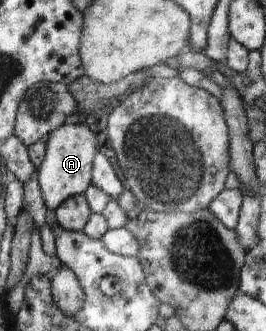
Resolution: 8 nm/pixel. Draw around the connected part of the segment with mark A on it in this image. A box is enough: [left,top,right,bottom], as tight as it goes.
[36,123,96,210]

